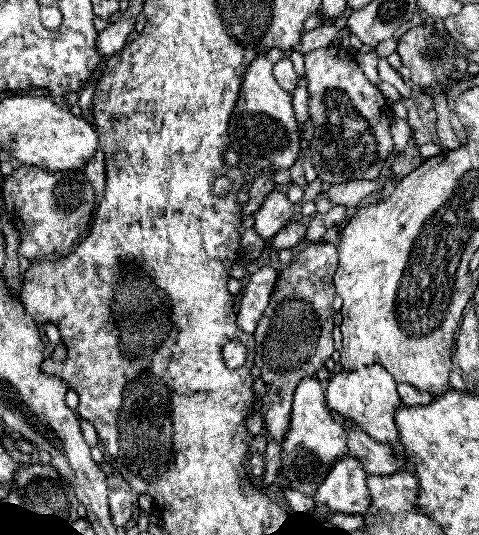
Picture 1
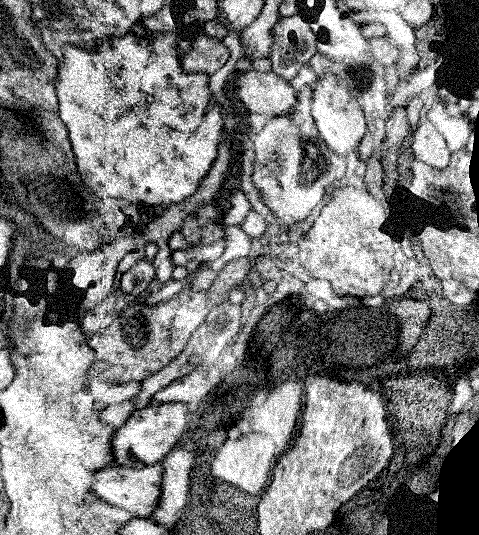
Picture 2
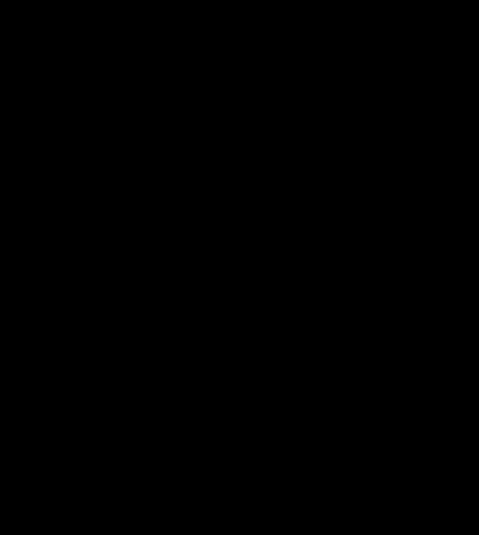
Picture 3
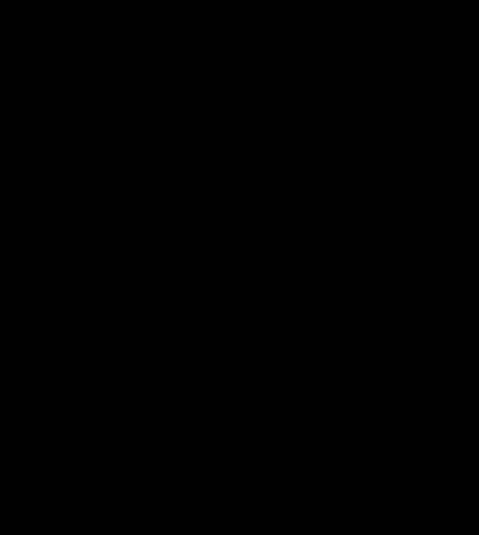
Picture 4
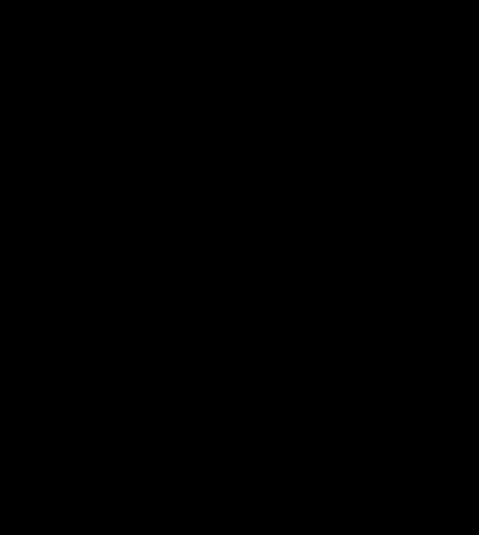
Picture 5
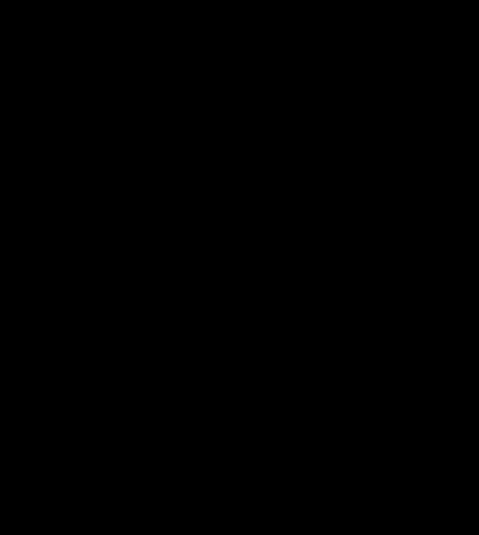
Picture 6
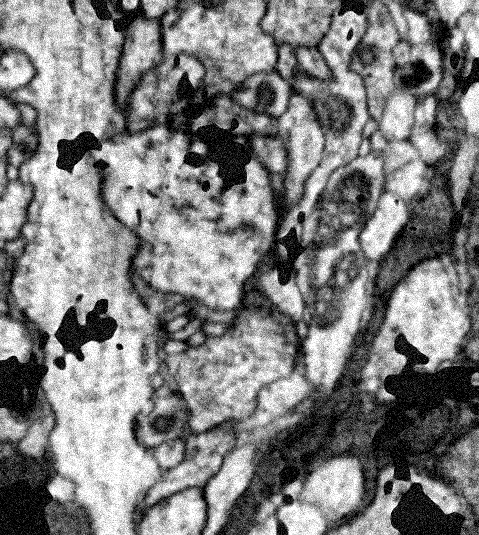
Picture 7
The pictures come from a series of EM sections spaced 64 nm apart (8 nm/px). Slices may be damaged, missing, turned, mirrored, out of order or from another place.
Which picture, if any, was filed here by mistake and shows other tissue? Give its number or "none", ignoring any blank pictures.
1

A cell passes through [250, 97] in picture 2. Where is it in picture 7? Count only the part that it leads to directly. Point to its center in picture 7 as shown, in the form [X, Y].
[270, 151]

